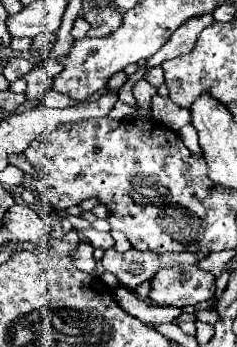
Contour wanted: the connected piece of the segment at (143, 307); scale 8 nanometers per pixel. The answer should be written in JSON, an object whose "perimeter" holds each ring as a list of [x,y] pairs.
{"perimeter":[[[121,287],[114,291],[117,303],[121,307],[125,307],[125,311],[129,311],[129,315],[141,319],[147,325],[155,325],[155,323],[173,323],[179,315],[181,309],[179,307],[157,307],[141,297],[137,297],[135,293],[131,293],[129,289]]]}

